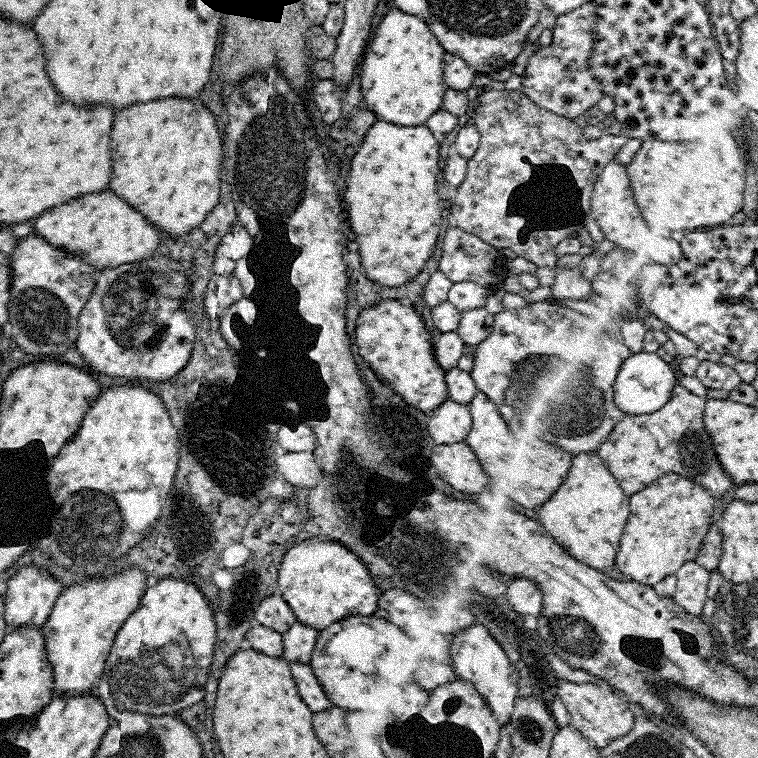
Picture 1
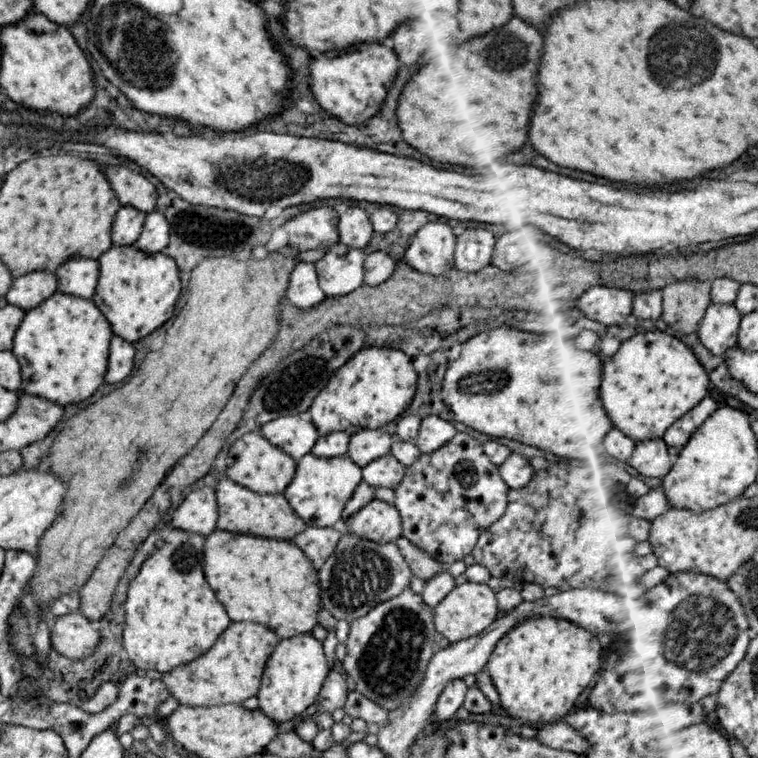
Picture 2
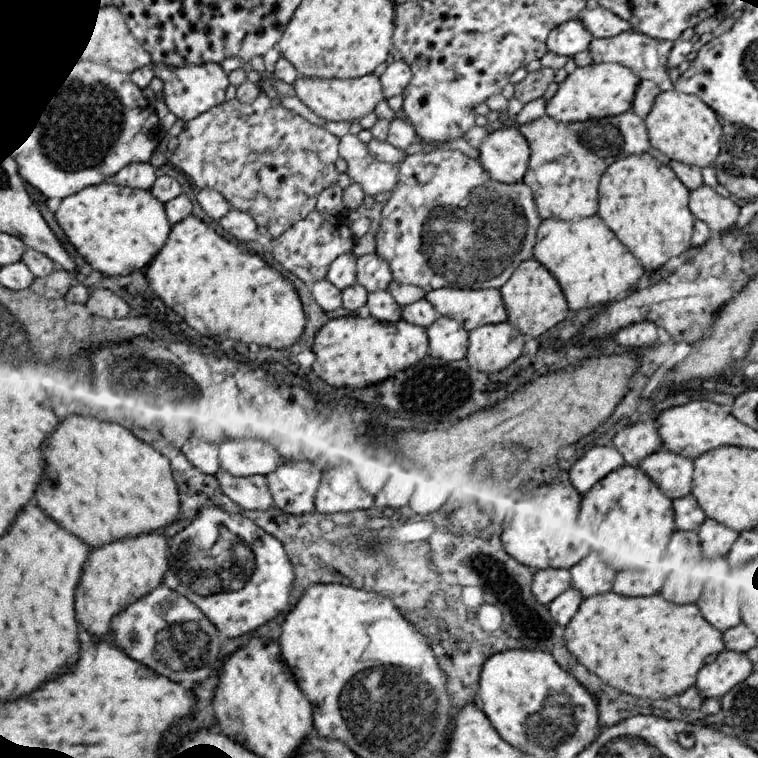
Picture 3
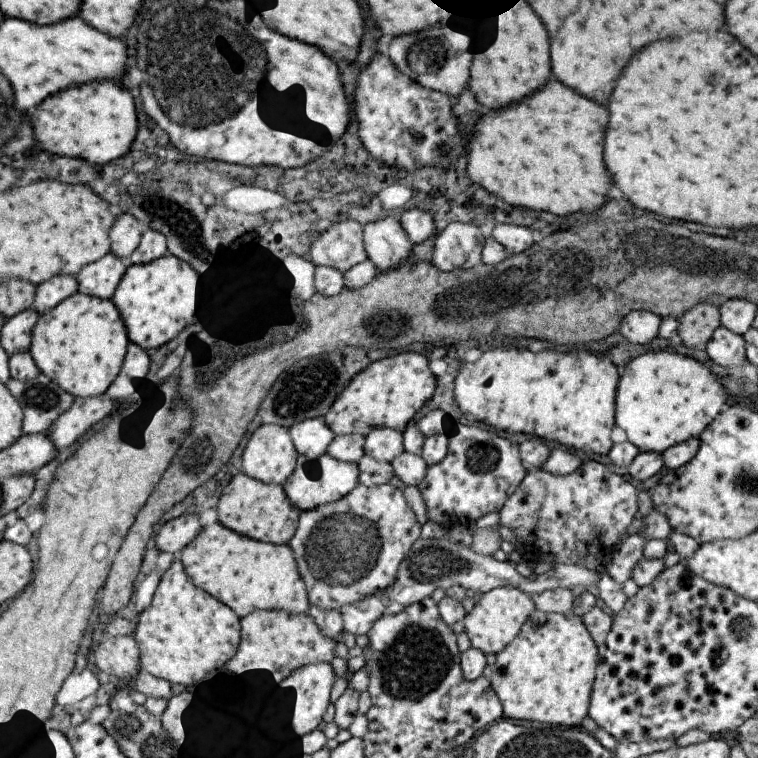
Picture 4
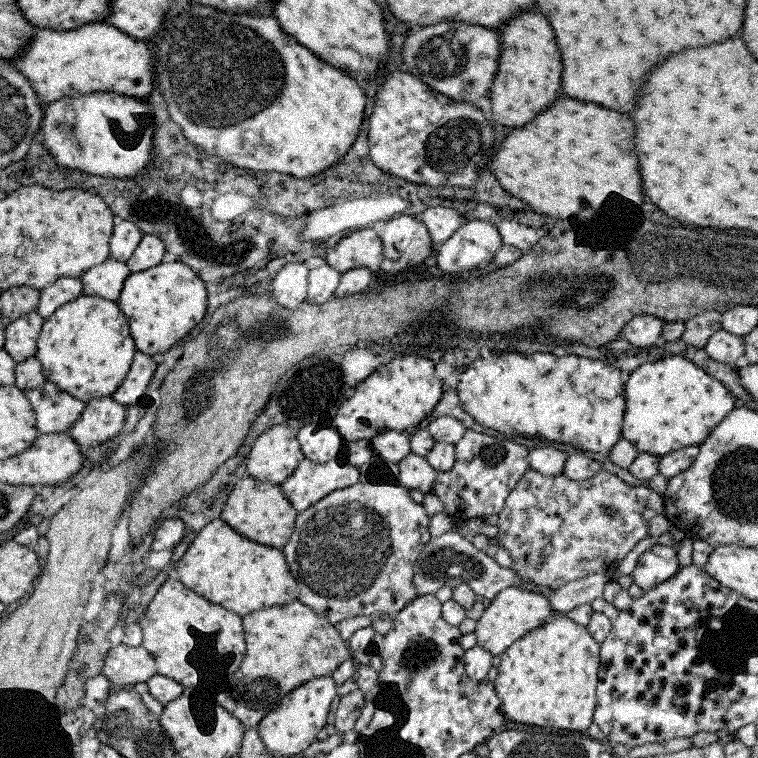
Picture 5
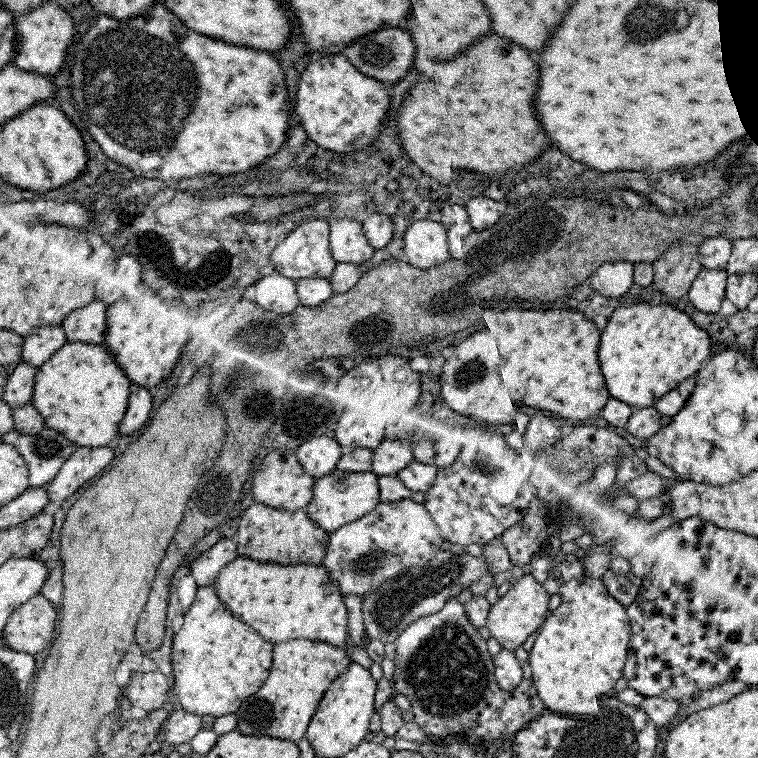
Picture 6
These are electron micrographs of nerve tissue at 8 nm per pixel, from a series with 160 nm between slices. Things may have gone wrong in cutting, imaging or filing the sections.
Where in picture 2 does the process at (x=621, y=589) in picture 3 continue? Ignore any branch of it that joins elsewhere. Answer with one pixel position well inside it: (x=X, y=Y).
(x=25, y=293)

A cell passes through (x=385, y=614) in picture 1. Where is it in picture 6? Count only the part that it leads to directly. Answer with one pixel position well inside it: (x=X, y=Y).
(x=140, y=400)

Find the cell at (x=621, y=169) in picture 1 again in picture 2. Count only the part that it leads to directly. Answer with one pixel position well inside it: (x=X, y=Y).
(x=469, y=608)

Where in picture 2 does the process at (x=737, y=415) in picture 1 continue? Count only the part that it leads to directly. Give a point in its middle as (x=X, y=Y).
(x=298, y=666)

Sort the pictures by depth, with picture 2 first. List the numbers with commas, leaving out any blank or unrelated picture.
2, 6, 4, 5, 3, 1

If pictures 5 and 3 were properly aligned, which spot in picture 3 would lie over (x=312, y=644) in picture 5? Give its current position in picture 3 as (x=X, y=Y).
(x=541, y=163)

